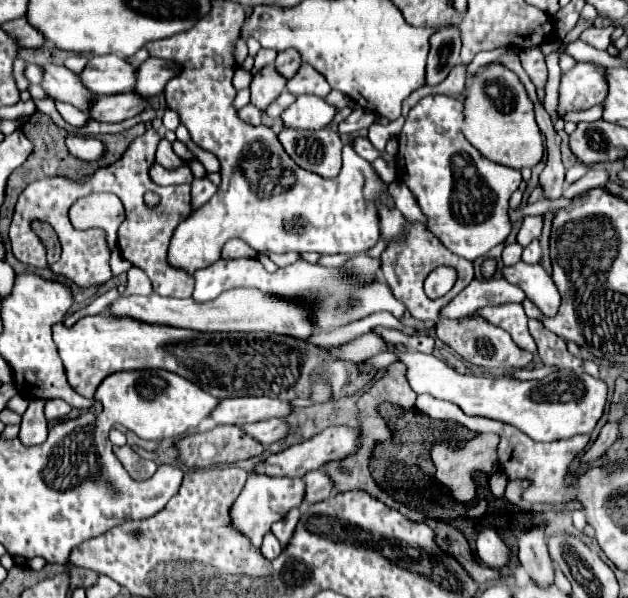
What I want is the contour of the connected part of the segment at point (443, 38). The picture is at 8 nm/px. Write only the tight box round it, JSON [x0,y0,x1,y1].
[427,25,459,85]

